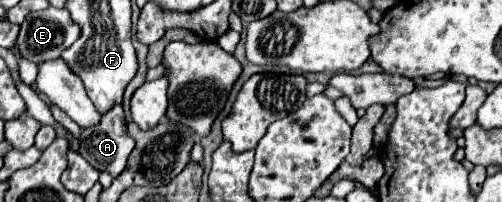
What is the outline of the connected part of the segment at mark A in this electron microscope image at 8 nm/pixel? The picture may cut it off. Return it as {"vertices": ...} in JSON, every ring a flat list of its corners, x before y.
{"vertices":[[121,106,109,110,97,128,83,130,79,154,99,172,111,174,117,178,127,164,135,140,129,136,125,126,125,112]]}

